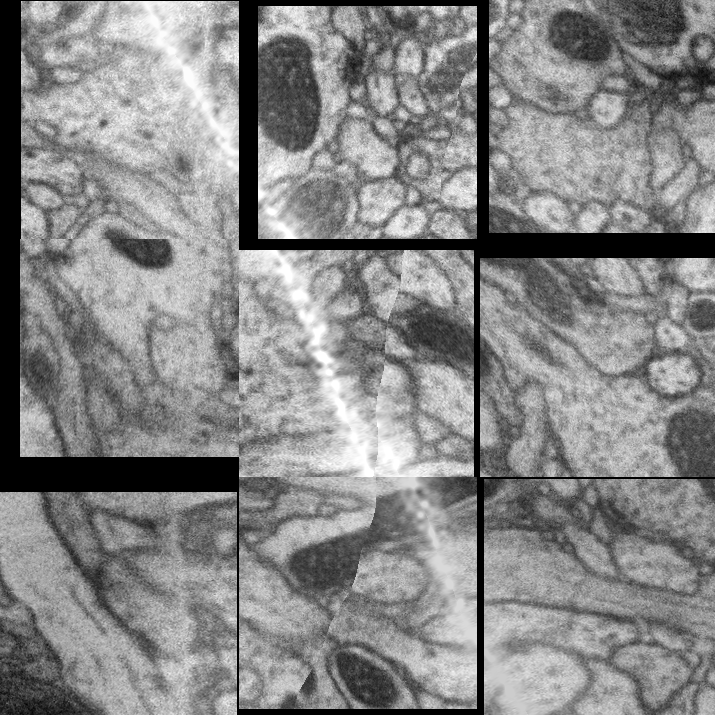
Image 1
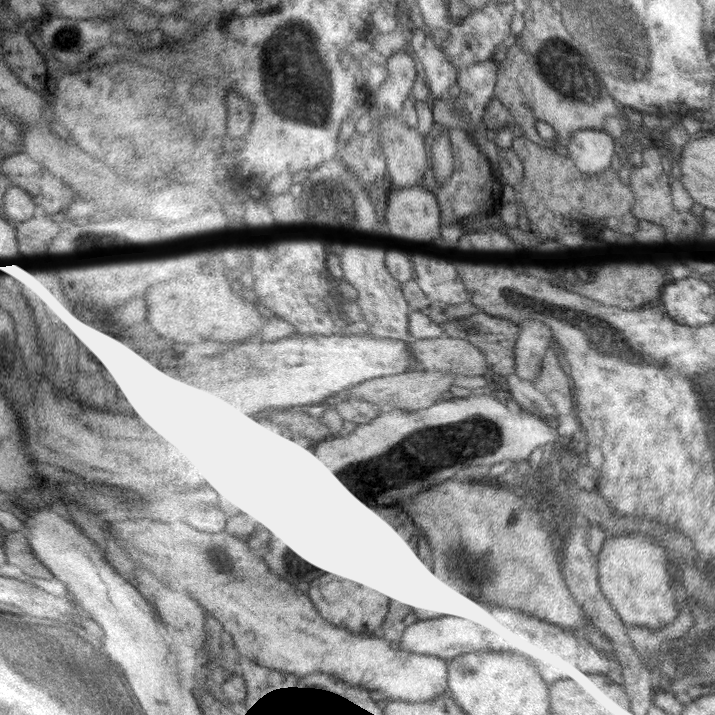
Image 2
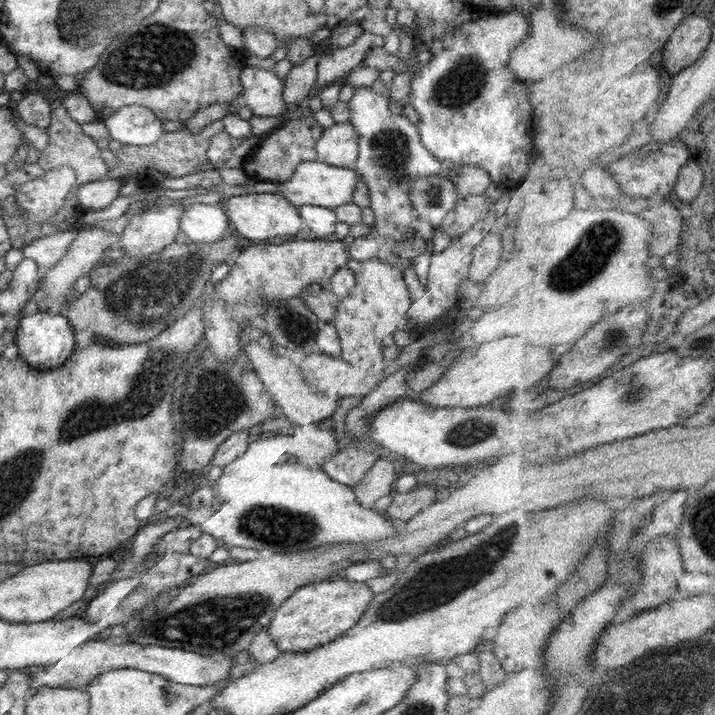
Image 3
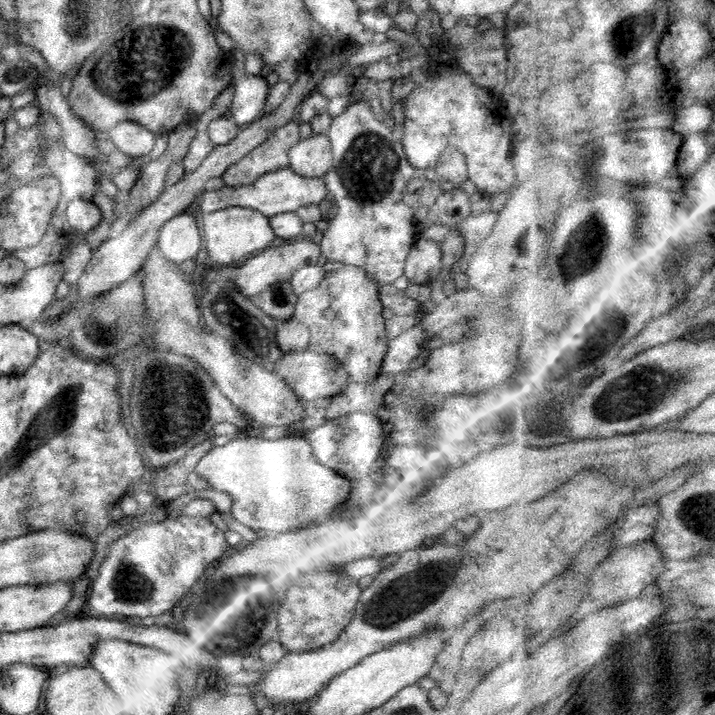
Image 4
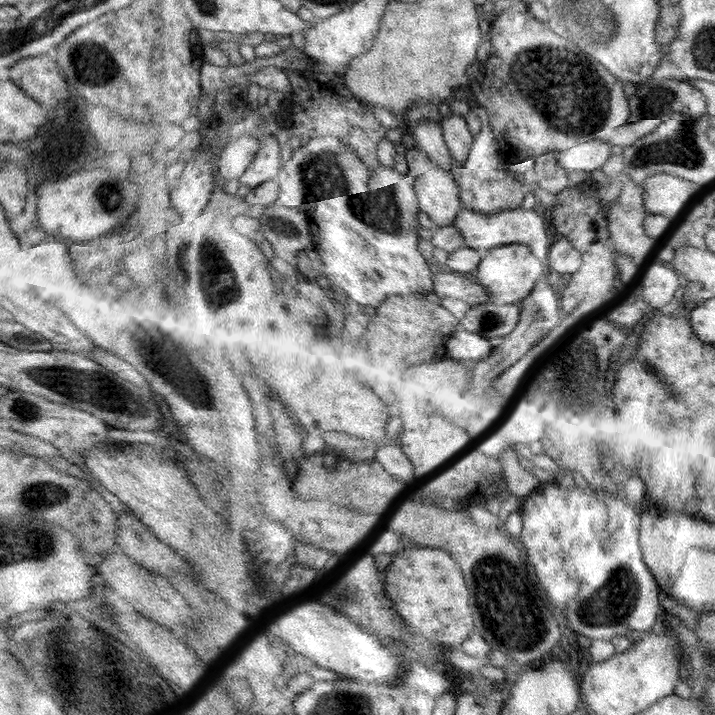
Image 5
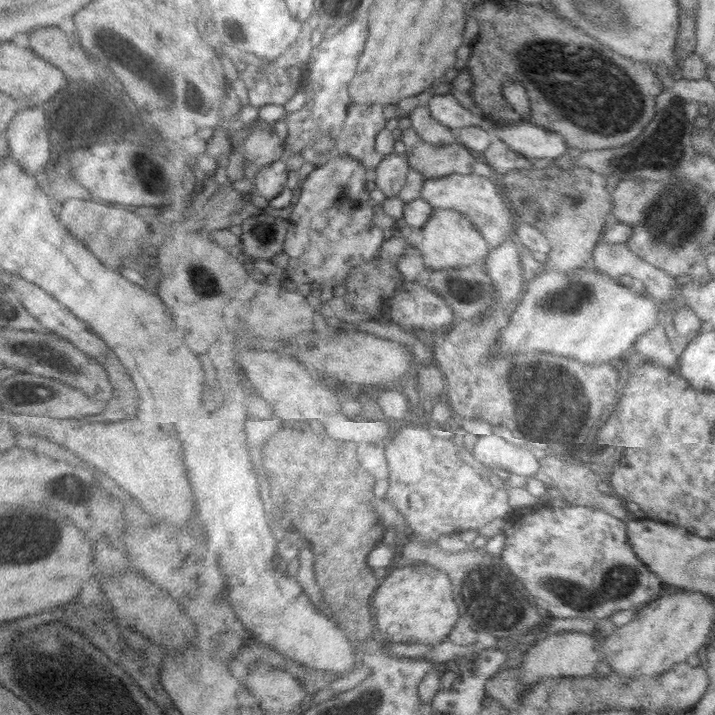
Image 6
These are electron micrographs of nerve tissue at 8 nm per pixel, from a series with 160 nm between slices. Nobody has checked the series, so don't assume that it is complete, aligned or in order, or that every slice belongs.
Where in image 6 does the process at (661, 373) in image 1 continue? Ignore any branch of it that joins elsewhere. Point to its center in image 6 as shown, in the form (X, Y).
(710, 362)

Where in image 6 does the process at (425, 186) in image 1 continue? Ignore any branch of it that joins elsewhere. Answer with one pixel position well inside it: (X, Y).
(434, 162)

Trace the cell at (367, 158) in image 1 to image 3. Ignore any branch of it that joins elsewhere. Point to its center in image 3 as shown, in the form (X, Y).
(336, 148)

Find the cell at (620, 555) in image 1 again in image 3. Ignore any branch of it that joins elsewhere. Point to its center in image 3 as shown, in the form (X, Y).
(37, 593)

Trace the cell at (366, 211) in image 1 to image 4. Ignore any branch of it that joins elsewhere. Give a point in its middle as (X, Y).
(281, 191)

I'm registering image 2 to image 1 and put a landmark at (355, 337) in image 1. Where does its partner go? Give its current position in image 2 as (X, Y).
(389, 292)

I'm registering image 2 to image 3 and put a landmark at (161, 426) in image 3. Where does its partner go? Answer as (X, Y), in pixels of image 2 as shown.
(603, 374)

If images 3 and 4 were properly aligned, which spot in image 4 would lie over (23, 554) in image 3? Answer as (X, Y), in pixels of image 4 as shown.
(19, 553)

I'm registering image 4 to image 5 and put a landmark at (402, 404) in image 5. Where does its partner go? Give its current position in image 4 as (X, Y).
(373, 397)

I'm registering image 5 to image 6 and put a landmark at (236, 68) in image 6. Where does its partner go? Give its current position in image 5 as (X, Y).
(216, 52)

